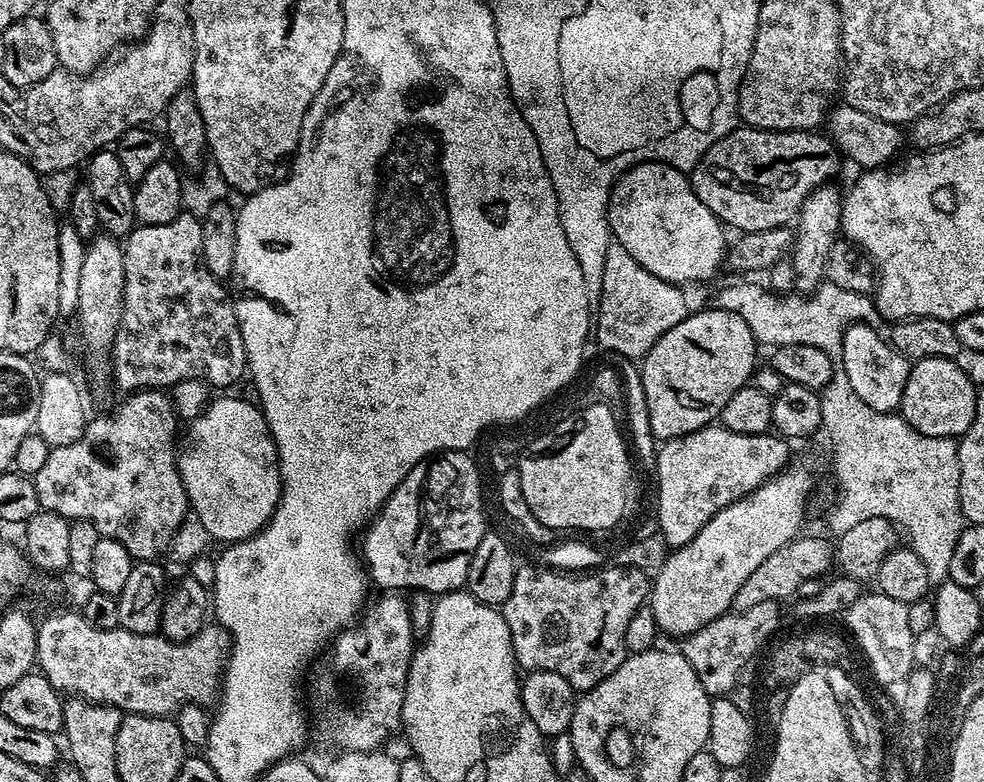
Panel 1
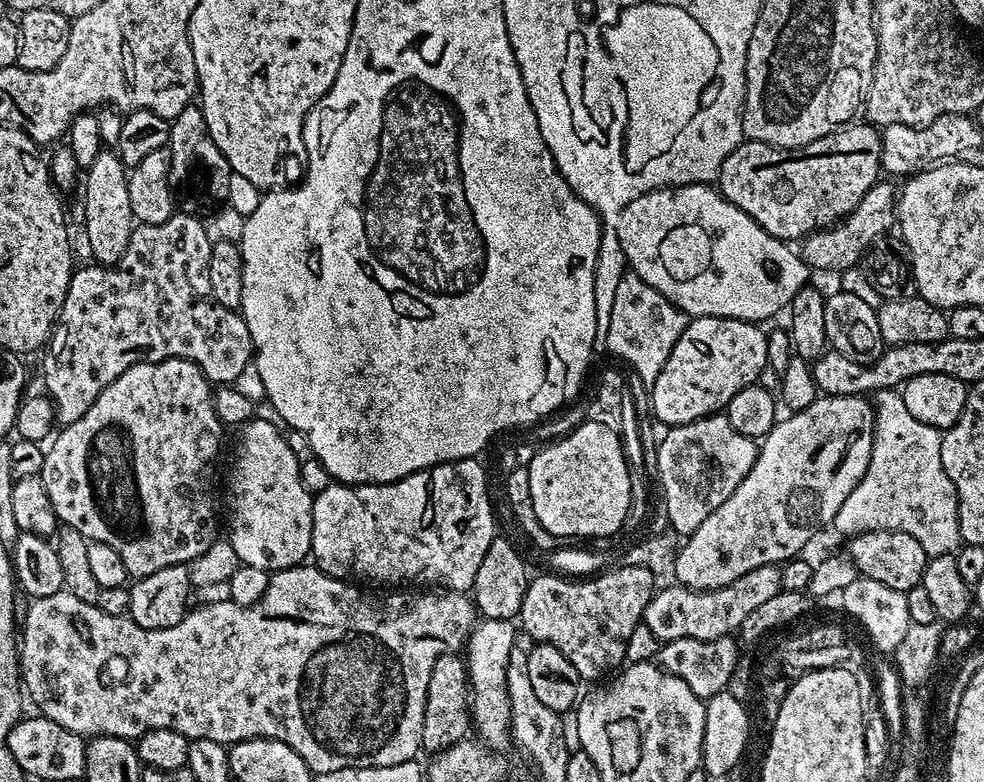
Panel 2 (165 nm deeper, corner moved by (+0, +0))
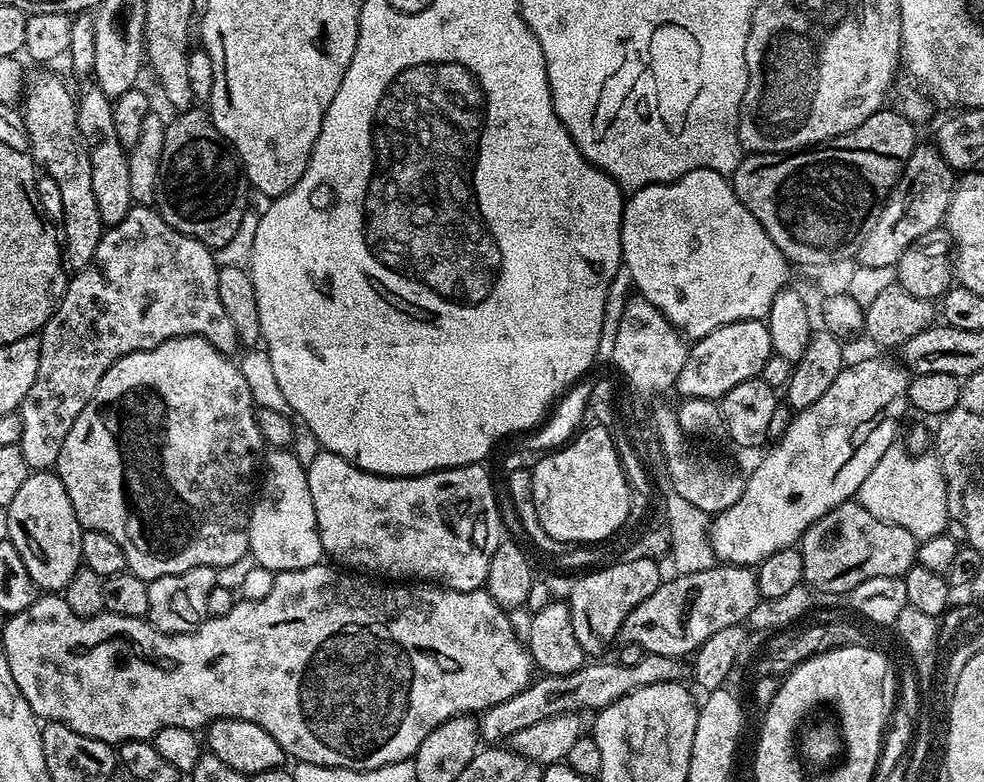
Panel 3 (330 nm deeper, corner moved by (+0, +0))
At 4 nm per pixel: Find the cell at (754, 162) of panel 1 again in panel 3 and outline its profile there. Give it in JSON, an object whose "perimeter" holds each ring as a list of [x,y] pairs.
{"perimeter":[[[881,110],[870,114],[870,118],[866,118],[866,122],[862,122],[862,126],[858,126],[854,130],[850,130],[841,136],[835,136],[832,140],[826,140],[823,144],[817,144],[813,147],[787,154],[778,152],[757,152],[748,154],[741,159],[740,164],[730,174],[730,183],[736,192],[737,198],[742,202],[742,206],[746,206],[746,210],[750,210],[750,214],[754,214],[754,218],[766,230],[766,234],[774,242],[774,246],[778,246],[778,250],[793,265],[799,266],[804,263],[828,263],[838,262],[839,260],[852,260],[856,251],[862,246],[864,241],[864,233],[868,231],[883,199],[888,195],[898,178],[904,173],[904,164],[910,158],[910,154],[917,146],[918,137],[916,137],[917,129],[906,117],[901,116],[895,110]]]}

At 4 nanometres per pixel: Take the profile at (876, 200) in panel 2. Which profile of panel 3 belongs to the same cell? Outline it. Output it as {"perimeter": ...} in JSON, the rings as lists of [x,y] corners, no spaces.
{"perimeter":[[[917,143],[904,164],[904,173],[884,197],[864,241],[856,251],[855,263],[862,267],[893,267],[902,258],[902,250],[918,238],[930,234],[944,223],[948,203],[952,200],[954,172],[931,143]]]}

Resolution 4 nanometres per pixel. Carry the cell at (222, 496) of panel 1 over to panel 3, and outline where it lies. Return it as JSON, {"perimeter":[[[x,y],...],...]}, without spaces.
{"perimeter":[[[272,450],[263,457],[262,472],[263,468],[264,481],[261,484],[259,481],[258,495],[248,518],[251,559],[274,574],[302,570],[321,563],[325,551],[318,534],[314,502],[310,502],[305,461],[300,461],[292,450]]]}

